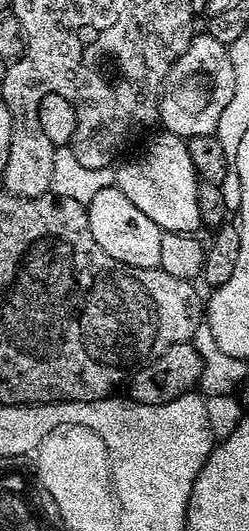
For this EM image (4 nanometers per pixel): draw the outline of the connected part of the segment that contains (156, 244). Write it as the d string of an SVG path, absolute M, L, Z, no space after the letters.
M117 186L100 190L87 207L92 238L112 258L124 262L129 268L156 268L160 262L160 238L163 230L144 214Z

